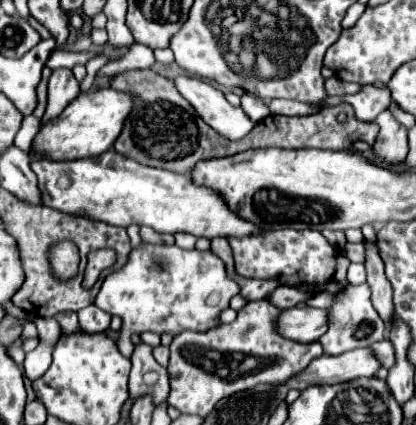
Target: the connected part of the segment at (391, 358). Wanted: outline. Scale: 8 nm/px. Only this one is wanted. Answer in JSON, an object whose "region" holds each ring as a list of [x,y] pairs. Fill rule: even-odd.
{"region":[[[388,339],[380,341],[380,343],[374,343],[372,349],[376,351],[376,355],[380,355],[380,359],[384,359],[384,367],[390,369],[396,365],[396,353],[394,353],[394,347],[392,343],[388,343]]]}

